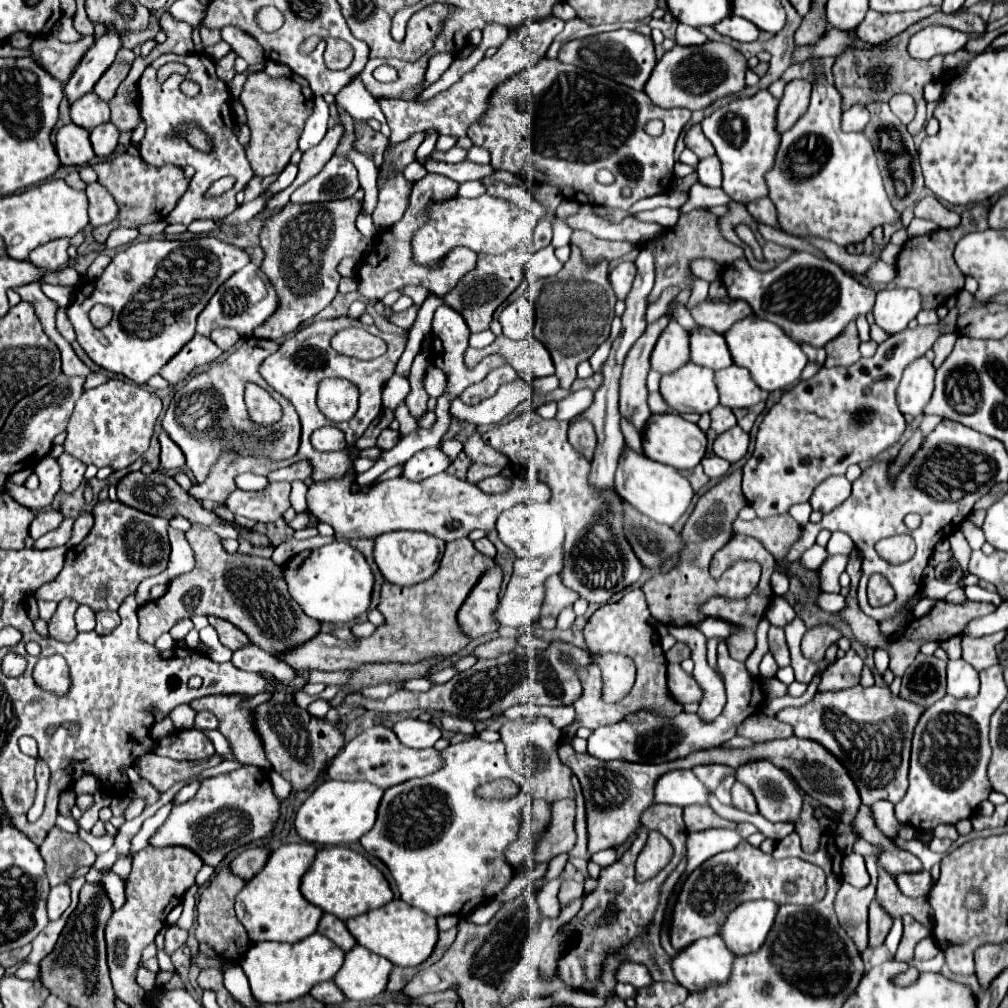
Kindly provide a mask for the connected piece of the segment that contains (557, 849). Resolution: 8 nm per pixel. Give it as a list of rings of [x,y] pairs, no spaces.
[[[559,800],[551,804],[553,820],[547,834],[541,838],[535,854],[525,862],[523,868],[531,868],[537,862],[549,862],[561,852],[569,852],[575,842],[575,800]]]

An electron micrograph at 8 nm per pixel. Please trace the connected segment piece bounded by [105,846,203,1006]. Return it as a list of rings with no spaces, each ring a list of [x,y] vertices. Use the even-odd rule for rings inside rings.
[[[147,846],[133,856],[133,870],[125,882],[127,902],[121,910],[113,912],[109,926],[105,928],[107,962],[111,970],[113,990],[115,996],[127,1006],[143,1004],[145,990],[137,984],[141,954],[165,926],[167,914],[183,902],[183,894],[195,884],[195,876],[201,870],[201,866],[201,856],[197,856],[191,848],[185,846]]]

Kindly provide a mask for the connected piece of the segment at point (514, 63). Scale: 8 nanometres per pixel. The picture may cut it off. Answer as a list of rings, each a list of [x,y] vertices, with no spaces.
[[[553,18],[553,20],[529,20],[529,22],[513,28],[509,32],[507,42],[497,50],[495,56],[483,58],[471,72],[463,74],[463,78],[457,84],[439,92],[429,102],[419,102],[419,100],[399,102],[399,100],[379,98],[377,102],[379,102],[383,114],[389,122],[389,128],[391,128],[389,142],[401,142],[401,140],[409,138],[411,134],[423,132],[427,128],[433,128],[439,134],[451,134],[451,136],[459,136],[459,138],[467,136],[469,126],[479,122],[485,116],[485,112],[489,110],[489,100],[491,100],[493,90],[499,84],[503,84],[505,80],[509,80],[511,76],[515,76],[517,72],[543,60],[553,38],[563,30],[563,24],[565,24],[563,20]]]

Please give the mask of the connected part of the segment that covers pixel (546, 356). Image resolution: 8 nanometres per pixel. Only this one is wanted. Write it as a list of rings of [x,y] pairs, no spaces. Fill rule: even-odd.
[[[497,336],[495,342],[485,346],[485,348],[479,348],[479,350],[477,348],[467,348],[464,353],[464,362],[469,368],[473,368],[489,354],[505,356],[507,362],[517,370],[517,374],[529,384],[535,378],[543,378],[543,376],[555,374],[555,366],[553,366],[551,354],[533,336],[527,336],[527,338],[519,340],[519,342],[509,340],[507,336]]]

